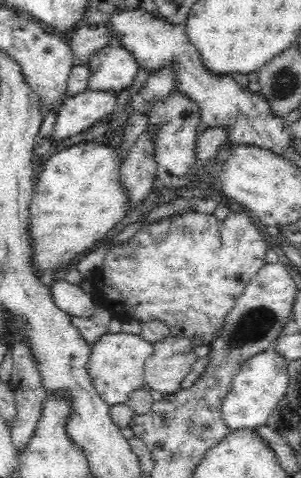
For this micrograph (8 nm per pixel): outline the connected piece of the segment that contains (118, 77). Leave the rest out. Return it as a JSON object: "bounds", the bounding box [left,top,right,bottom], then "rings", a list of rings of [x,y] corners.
{"bounds":[88,45,139,92],"rings":[[[107,45],[88,60],[91,76],[88,90],[120,92],[128,89],[139,72],[131,52],[122,46]]]}

